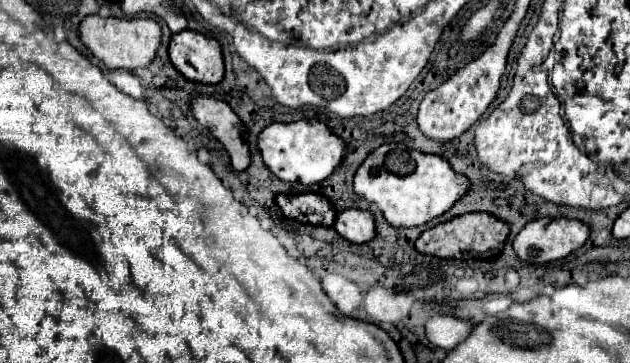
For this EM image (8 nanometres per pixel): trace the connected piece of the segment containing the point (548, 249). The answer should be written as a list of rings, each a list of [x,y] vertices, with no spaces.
[[[540,218],[540,220],[532,220],[528,222],[518,236],[514,238],[512,246],[514,252],[520,260],[530,262],[530,264],[544,264],[544,262],[552,262],[552,260],[560,260],[566,258],[570,252],[574,252],[576,248],[580,248],[586,238],[588,238],[590,230],[586,228],[586,224],[582,224],[580,220],[568,220],[568,218]]]

